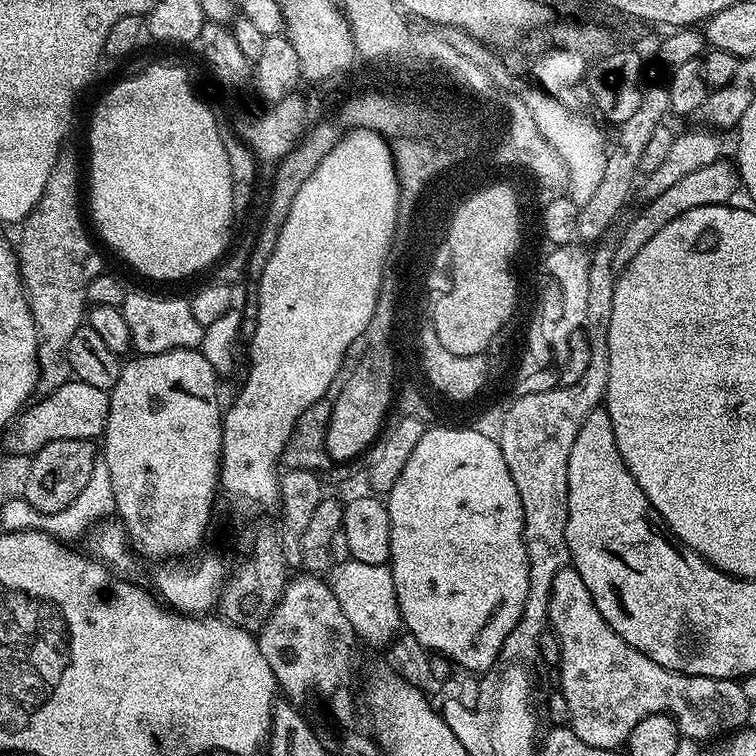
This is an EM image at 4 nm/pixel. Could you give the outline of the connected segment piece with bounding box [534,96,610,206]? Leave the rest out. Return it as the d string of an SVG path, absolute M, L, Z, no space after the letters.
M549 96L547 100L540 100L536 104L535 122L540 120L538 130L547 142L554 146L568 171L566 194L576 205L582 206L590 202L590 196L598 190L602 182L602 173L606 171L606 158L609 145L604 144L604 132L588 116L579 116L576 110L565 106L559 100Z

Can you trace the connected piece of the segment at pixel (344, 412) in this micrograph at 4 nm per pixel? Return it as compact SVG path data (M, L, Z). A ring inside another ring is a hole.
M382 300L382 304L376 304L374 314L364 334L352 344L349 355L353 358L356 356L354 364L346 380L341 381L339 385L341 388L332 400L330 426L327 427L326 432L326 448L329 459L333 463L346 462L358 455L361 457L376 442L385 425L386 419L384 418L394 398L394 370L396 370L396 363L390 359L391 350L388 348L390 330L392 330L392 306L388 306L388 302Z

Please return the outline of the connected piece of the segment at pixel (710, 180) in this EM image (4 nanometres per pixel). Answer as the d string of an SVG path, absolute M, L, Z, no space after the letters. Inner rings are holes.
M716 159L710 162L708 166L702 166L700 170L694 170L694 174L690 174L686 178L670 186L663 194L658 194L658 198L647 201L643 205L644 209L625 226L624 230L619 231L619 240L617 242L617 252L614 254L613 268L623 270L638 254L638 250L642 250L642 246L646 246L646 242L650 242L650 238L654 238L654 234L658 234L658 230L662 230L662 226L670 226L670 222L674 222L674 218L678 218L682 214L686 214L686 210L698 210L698 206L718 206L719 204L732 204L736 188L741 187L738 169L731 159Z

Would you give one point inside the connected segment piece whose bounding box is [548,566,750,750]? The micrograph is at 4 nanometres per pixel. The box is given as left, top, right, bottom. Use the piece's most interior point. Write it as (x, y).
(608, 687)

